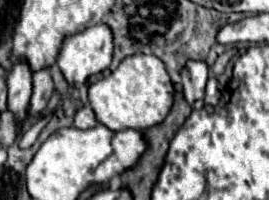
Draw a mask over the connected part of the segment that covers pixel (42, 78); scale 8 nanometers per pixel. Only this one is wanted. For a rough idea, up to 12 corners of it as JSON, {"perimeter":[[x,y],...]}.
{"perimeter":[[48,69],[32,77],[30,113],[42,115],[52,97]]}

